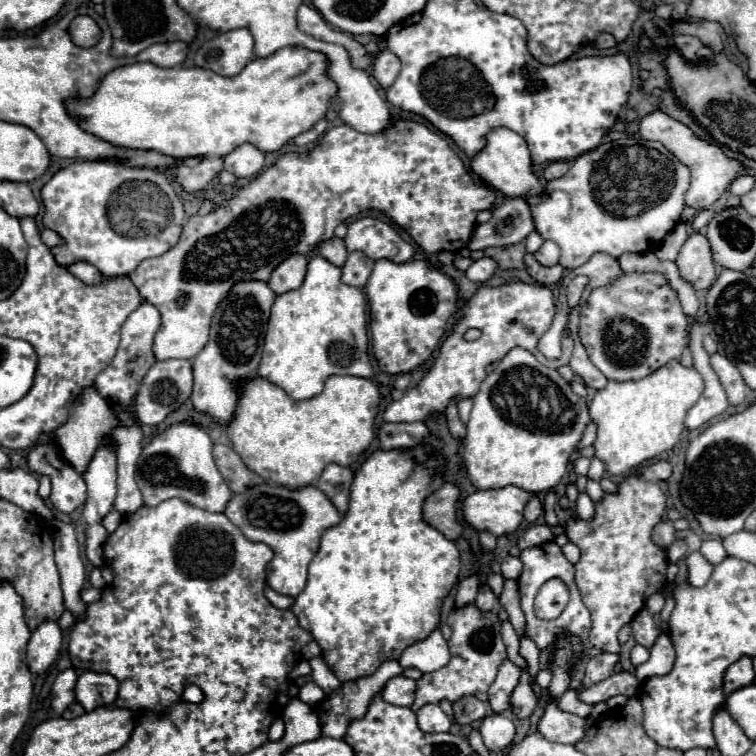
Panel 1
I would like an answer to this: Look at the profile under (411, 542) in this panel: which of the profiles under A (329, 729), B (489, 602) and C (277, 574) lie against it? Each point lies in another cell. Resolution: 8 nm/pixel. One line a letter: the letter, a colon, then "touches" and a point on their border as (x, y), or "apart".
A: touches (372, 672)
B: apart
C: touches (316, 552)

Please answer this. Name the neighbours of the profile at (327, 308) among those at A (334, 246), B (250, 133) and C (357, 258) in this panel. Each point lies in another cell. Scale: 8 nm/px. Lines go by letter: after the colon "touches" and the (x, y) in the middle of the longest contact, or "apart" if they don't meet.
A: touches (329, 261)
B: apart
C: touches (348, 284)

